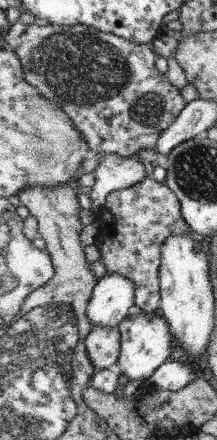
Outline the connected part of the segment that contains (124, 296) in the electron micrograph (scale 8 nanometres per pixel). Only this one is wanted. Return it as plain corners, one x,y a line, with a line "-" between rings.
105,274
97,280
88,301
86,316
93,326
118,328
134,306
135,286
122,274

